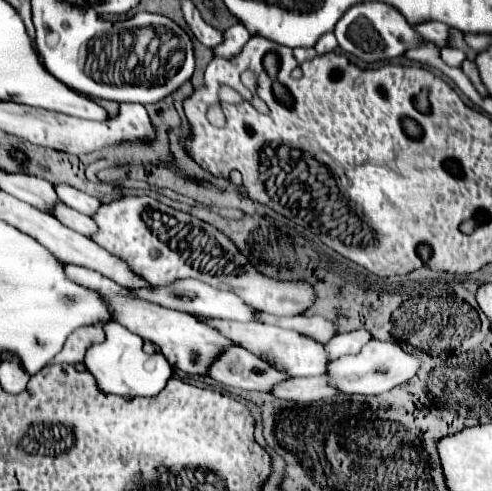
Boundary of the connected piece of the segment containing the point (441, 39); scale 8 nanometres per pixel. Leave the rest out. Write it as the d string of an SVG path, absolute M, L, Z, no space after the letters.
M429 21L429 23L417 25L415 29L417 29L427 41L431 39L435 45L449 45L449 25Z

